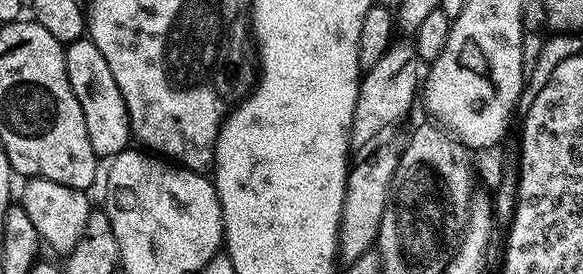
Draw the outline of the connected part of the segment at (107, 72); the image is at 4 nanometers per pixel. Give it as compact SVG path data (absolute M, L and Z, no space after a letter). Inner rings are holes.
M84 37L70 44L66 52L71 91L77 97L77 101L81 101L85 125L89 129L89 141L100 160L114 161L133 143L129 109L117 85L117 77L113 77L113 70L110 69L108 61L105 61L105 57L90 38Z

